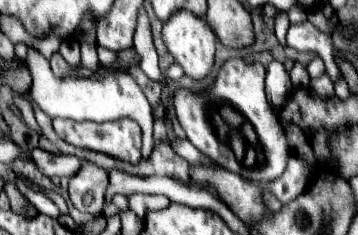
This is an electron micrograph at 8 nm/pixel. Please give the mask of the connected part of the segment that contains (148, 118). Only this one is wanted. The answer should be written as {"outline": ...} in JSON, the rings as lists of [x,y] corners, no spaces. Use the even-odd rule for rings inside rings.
{"outline":[[[28,48],[28,66],[32,66],[32,92],[30,98],[50,116],[50,118],[70,118],[70,120],[90,120],[90,116],[94,118],[94,122],[108,122],[108,120],[118,120],[124,116],[130,116],[132,120],[136,120],[140,124],[140,128],[144,130],[144,150],[142,150],[142,158],[148,160],[154,148],[154,138],[152,138],[152,126],[154,126],[154,116],[152,116],[152,108],[146,100],[146,96],[142,94],[142,90],[138,88],[138,84],[134,82],[132,76],[128,74],[116,74],[116,76],[108,76],[102,80],[84,79],[84,78],[56,78],[52,74],[52,70],[46,64],[46,58],[42,54],[38,54],[36,50]]]}

